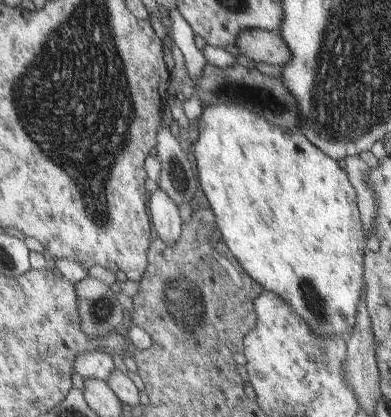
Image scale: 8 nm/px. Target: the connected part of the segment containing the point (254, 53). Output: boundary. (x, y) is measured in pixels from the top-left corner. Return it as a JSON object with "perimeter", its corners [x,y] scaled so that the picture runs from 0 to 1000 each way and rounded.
{"perimeter":[[[639,67],[609,84],[598,103],[609,127],[634,137],[647,149],[673,146],[688,156],[719,156],[739,146],[739,118],[714,94],[708,74],[673,67]]]}

